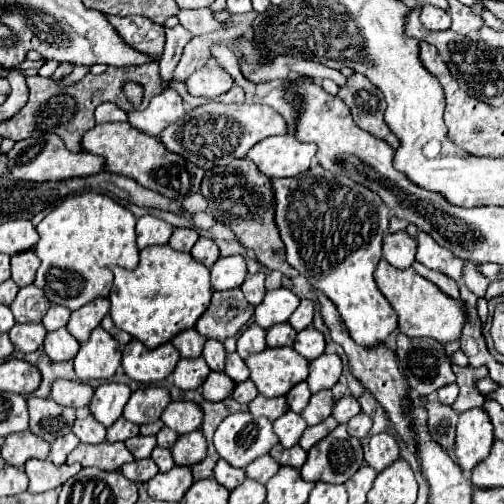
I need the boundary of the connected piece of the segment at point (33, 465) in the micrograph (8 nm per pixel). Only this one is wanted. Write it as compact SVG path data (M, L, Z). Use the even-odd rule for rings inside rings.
M31 458L25 462L25 472L29 476L29 492L47 492L47 490L59 488L79 470L81 470L81 464L55 466L51 460Z

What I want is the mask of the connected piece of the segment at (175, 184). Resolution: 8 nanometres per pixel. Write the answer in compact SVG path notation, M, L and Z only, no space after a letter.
M113 122L113 124L97 124L85 136L81 138L81 150L89 154L97 154L105 160L103 170L121 174L127 178L133 178L143 188L149 188L153 192L163 194L165 198L173 200L185 200L199 192L203 170L195 164L189 164L181 160L181 156L169 152L157 138L145 136L143 132L137 132L135 128L129 128L127 122Z

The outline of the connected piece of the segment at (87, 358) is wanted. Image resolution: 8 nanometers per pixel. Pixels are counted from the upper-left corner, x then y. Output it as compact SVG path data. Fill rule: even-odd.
M97 326L89 340L81 344L75 362L75 374L81 382L87 380L107 380L111 378L121 364L121 348L119 342Z

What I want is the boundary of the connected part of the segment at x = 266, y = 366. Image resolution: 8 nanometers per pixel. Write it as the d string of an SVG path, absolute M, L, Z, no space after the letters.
M265 348L247 360L251 380L265 396L285 396L309 374L309 362L293 348Z

